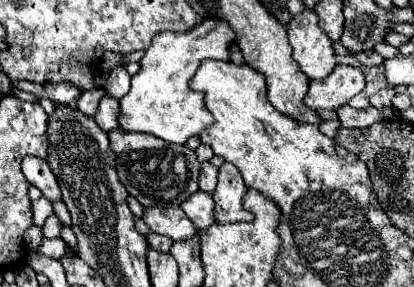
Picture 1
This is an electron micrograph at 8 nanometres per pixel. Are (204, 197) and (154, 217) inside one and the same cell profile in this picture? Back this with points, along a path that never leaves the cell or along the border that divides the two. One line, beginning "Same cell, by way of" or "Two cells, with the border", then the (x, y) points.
Two cells, with the border (181, 207), (184, 211), (184, 214), (188, 216), (188, 218), (196, 225), (196, 228), (200, 231), (200, 233)

